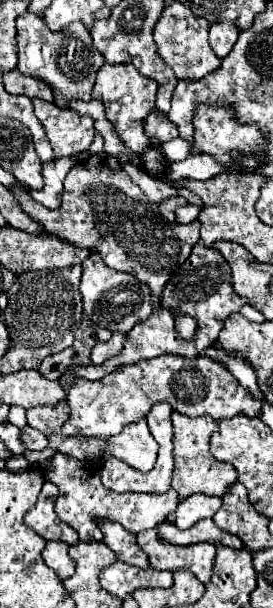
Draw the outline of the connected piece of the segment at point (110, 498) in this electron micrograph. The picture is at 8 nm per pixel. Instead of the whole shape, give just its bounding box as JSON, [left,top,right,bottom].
[46,453,178,541]

